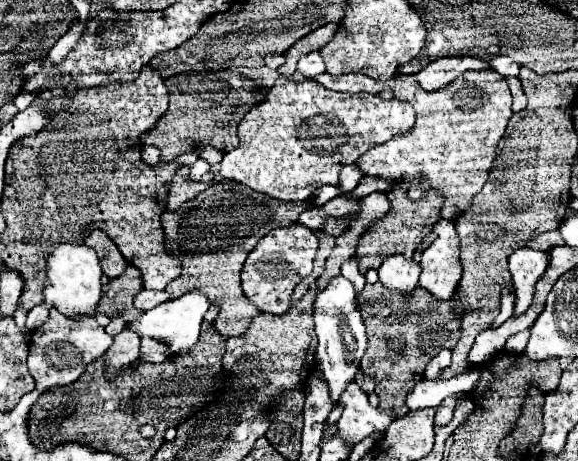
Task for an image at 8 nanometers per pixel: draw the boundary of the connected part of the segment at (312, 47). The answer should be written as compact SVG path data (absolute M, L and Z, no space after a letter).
M327 23L327 25L319 27L319 29L315 29L313 33L305 35L303 39L299 39L299 41L285 53L287 63L285 63L283 67L279 67L279 73L285 75L285 77L287 77L287 75L293 75L299 57L303 57L303 55L307 55L307 53L311 53L311 51L319 51L321 47L325 47L325 45L333 39L335 31L337 31L337 25L335 25L335 23Z

